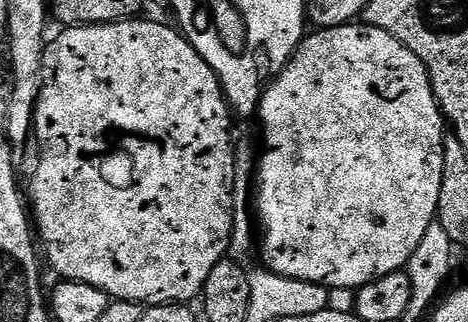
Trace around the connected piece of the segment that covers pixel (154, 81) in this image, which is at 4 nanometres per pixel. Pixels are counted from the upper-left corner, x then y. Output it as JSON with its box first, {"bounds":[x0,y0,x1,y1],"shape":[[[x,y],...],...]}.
{"bounds":[27,18,235,306],"shape":[[[130,18],[128,20],[118,20],[112,24],[91,24],[88,26],[69,26],[57,37],[48,41],[47,47],[44,49],[41,57],[41,89],[37,95],[37,105],[33,111],[33,136],[35,144],[37,140],[37,169],[33,172],[33,177],[29,180],[29,192],[27,188],[27,204],[31,209],[31,220],[35,225],[36,235],[45,243],[45,256],[49,259],[49,264],[58,272],[61,280],[78,280],[84,284],[95,286],[99,290],[103,290],[113,300],[129,300],[132,304],[142,306],[160,306],[163,304],[185,304],[193,302],[202,295],[204,283],[207,282],[207,276],[214,269],[215,264],[226,259],[227,253],[230,251],[230,236],[232,234],[232,184],[235,178],[235,135],[233,136],[233,120],[229,101],[225,99],[225,94],[221,90],[221,84],[217,80],[217,75],[211,70],[211,66],[207,66],[205,59],[197,53],[189,44],[188,40],[181,35],[176,27],[168,28],[167,26],[159,26],[155,22],[151,22],[147,18]]]}

